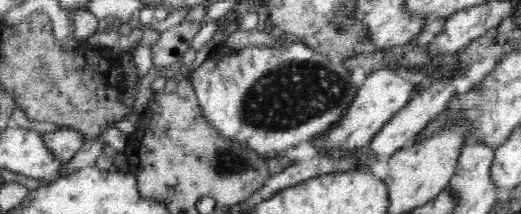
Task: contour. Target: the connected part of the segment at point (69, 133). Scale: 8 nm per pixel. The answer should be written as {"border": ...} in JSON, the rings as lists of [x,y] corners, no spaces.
{"border":[[[60,126],[60,129],[42,136],[46,138],[46,144],[50,146],[50,150],[64,162],[74,157],[88,141],[84,131],[74,126]]]}

